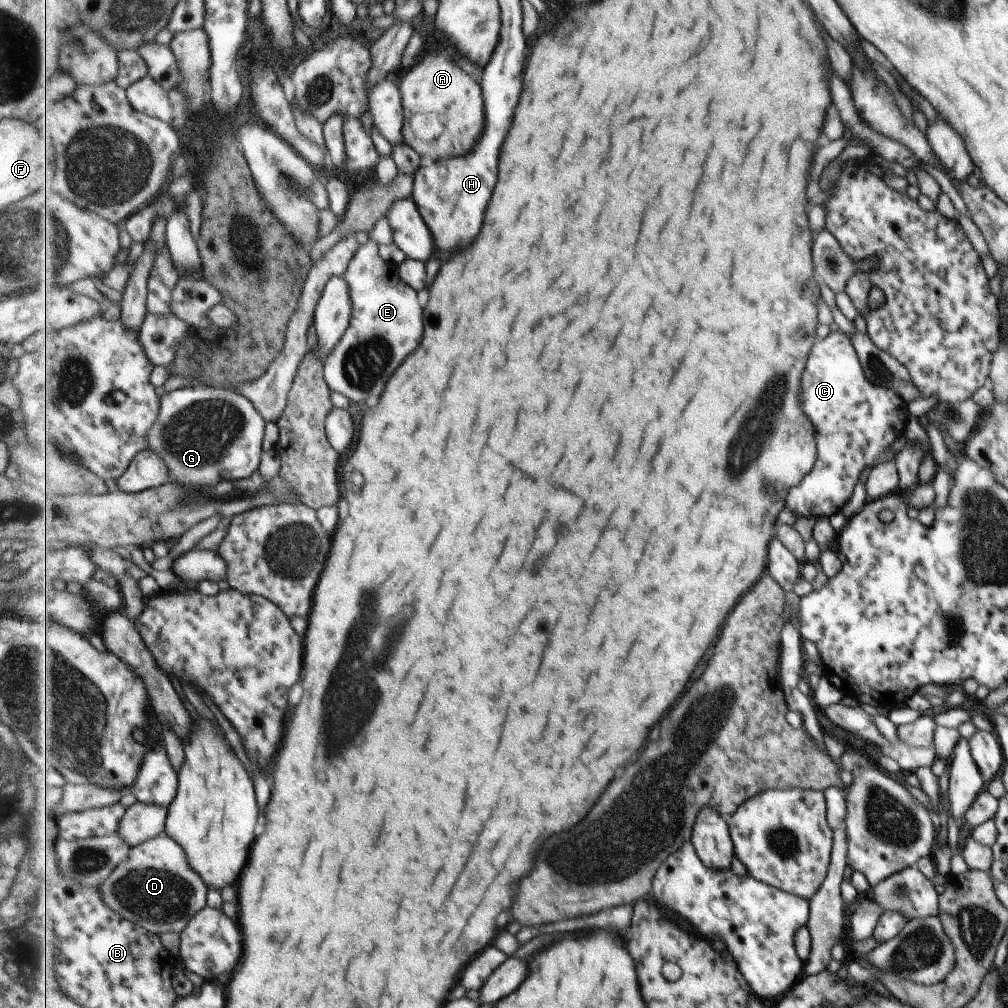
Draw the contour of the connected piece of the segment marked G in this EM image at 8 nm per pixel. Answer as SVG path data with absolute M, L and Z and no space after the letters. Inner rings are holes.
M205 383L167 392L161 399L161 413L158 423L151 430L148 449L157 452L167 462L171 472L169 482L201 489L218 486L223 481L247 479L261 469L268 422L246 395Z

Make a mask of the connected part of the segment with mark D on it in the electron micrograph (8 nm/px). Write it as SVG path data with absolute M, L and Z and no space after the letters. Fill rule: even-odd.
M166 832L133 847L129 859L124 861L100 888L107 905L124 918L157 935L166 934L166 932L182 934L190 926L194 916L200 914L208 906L208 892L210 892L206 881L195 868L192 868L186 849Z

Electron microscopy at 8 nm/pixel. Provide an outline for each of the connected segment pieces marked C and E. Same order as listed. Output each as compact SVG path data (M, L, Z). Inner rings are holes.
M842 331L831 332L827 338L820 339L807 360L804 375L803 407L816 428L817 462L804 479L804 482L793 488L787 506L798 516L828 519L833 514L842 511L852 496L854 487L859 481L860 473L865 467L877 465L892 460L890 444L897 438L904 436L904 427L907 423L907 405L893 390L872 384L863 372L859 355L855 345Z
M368 239L368 242L355 254L350 268L344 274L353 294L355 304L353 319L348 332L325 362L325 375L331 389L341 392L354 402L380 400L386 390L386 384L390 382L390 376L394 376L394 374L378 374L380 368L398 370L408 360L408 356L420 348L424 340L424 306L420 302L420 293L403 279L399 265L386 262L380 256L378 244L376 239Z

